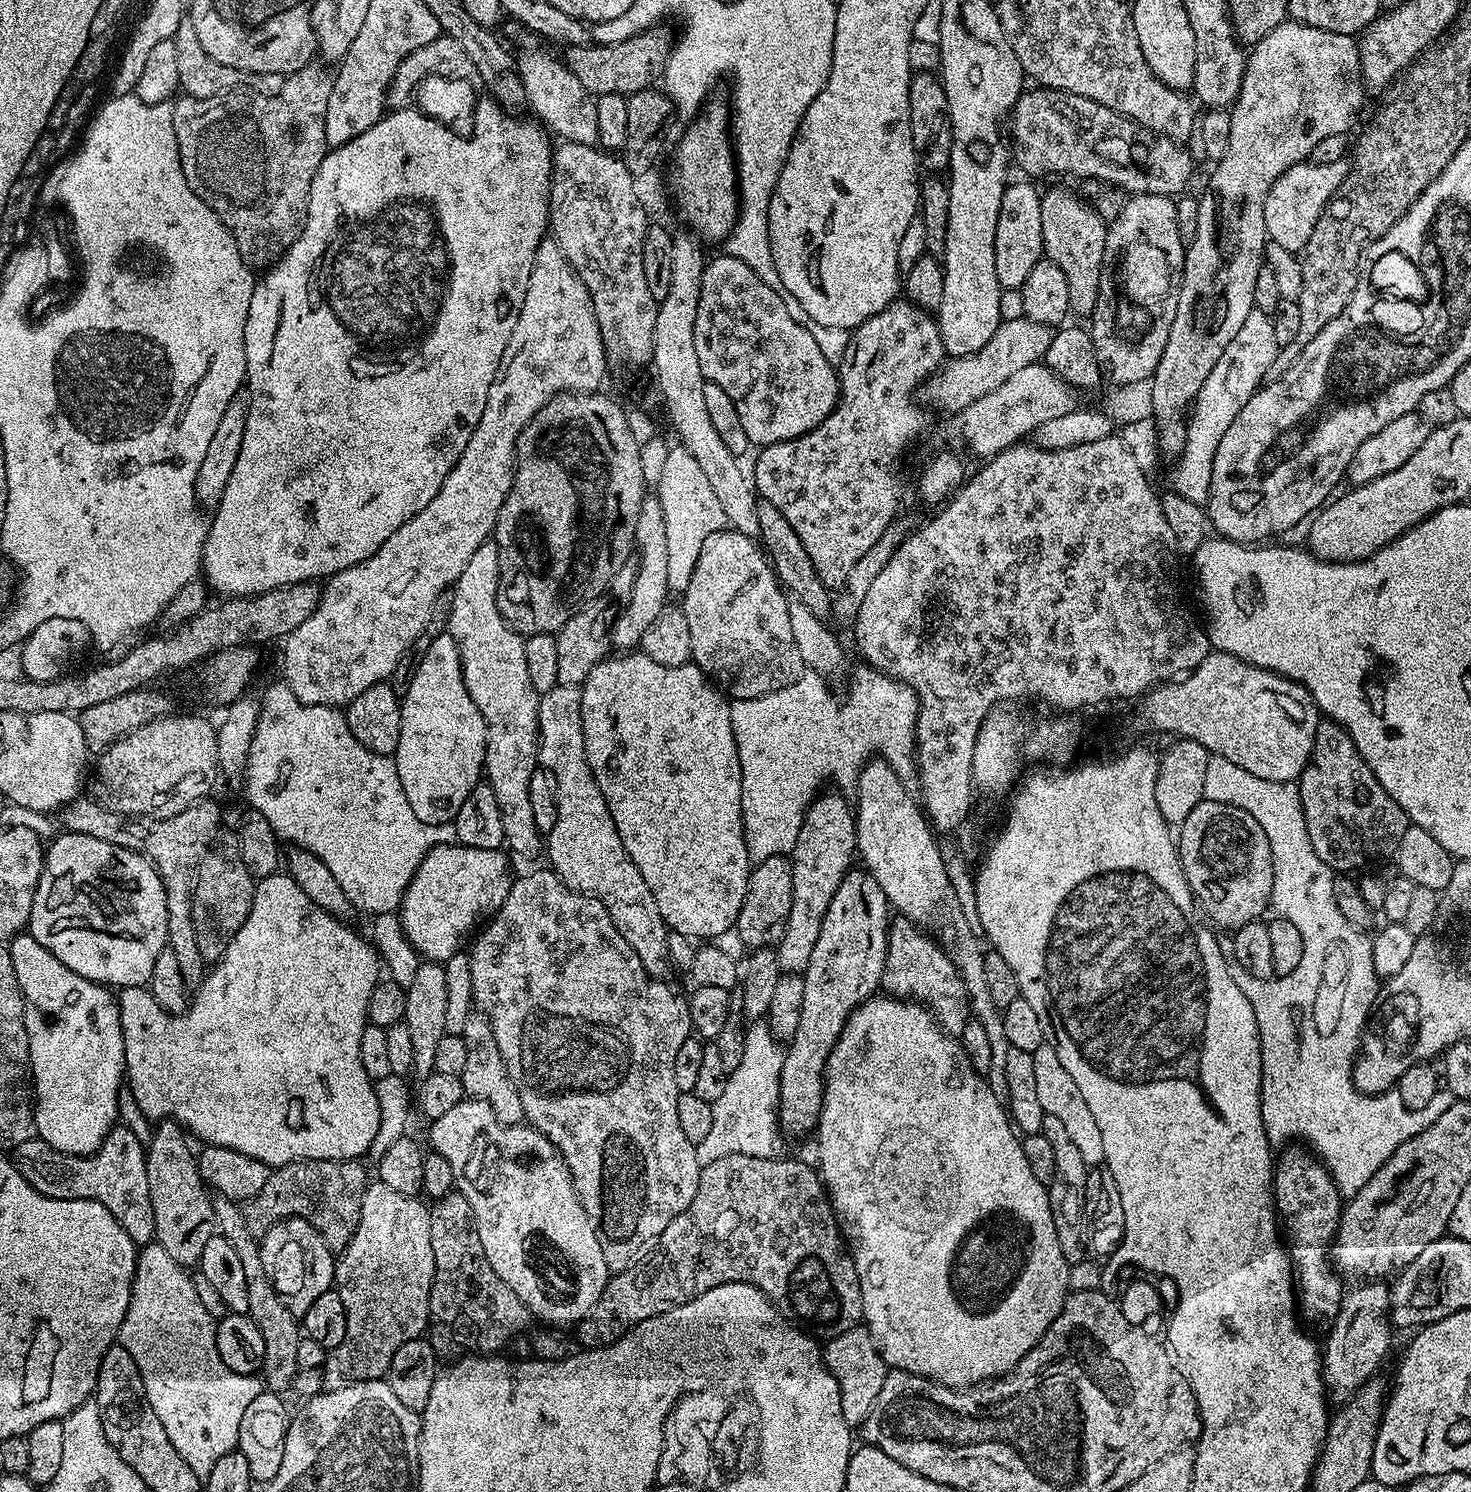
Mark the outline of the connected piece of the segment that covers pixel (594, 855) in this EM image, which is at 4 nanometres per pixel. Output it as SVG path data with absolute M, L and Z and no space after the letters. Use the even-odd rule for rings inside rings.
M556 684L554 690L543 693L538 706L540 727L539 767L546 768L556 784L558 822L546 834L546 856L560 881L585 896L604 901L606 910L618 926L622 938L634 946L634 954L642 958L648 975L667 977L668 936L670 929L658 914L658 902L646 886L646 878L634 866L630 854L618 838L618 826L610 818L606 798L598 790L598 782L588 765L582 734L582 694L574 684ZM612 895L612 900L608 897ZM616 903L616 904L615 904Z

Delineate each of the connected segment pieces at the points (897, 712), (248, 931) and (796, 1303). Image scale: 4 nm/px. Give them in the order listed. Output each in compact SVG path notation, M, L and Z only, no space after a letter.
M863 667L853 674L848 697L841 708L832 697L828 689L831 687L824 677L811 670L805 671L796 683L782 690L729 703L730 722L742 770L742 822L746 850L749 860L756 864L766 862L766 858L791 854L794 842L798 842L798 830L802 830L804 811L821 795L827 780L855 785L861 768L876 757L888 761L901 774L916 772L916 719L920 713L920 699L916 691L878 668Z
M267 876L256 884L246 922L242 922L238 934L234 934L226 946L224 957L215 961L213 968L216 969L213 972L211 969L205 975L203 984L199 985L191 997L188 1011L179 1014L167 1012L158 1006L151 991L144 986L119 989L120 1025L126 1054L126 1088L127 1091L132 1091L132 1100L136 1103L137 1110L148 1120L179 1124L191 1135L193 1132L198 1139L205 1140L205 1145L238 1150L238 1154L258 1158L258 1162L273 1169L292 1164L296 1160L360 1160L367 1157L375 1135L378 1134L380 1108L375 1096L375 1083L366 1074L366 1066L362 1066L362 1030L369 1024L370 994L374 994L374 986L381 979L382 964L375 947L348 927L352 926L314 906L314 902L306 898L306 890L302 890L302 886L298 886L298 882L291 876Z
M726 1154L724 1158L703 1165L694 1202L662 1230L660 1239L643 1259L626 1270L609 1275L608 1285L592 1312L575 1325L576 1340L580 1343L577 1345L586 1349L613 1344L638 1322L688 1304L723 1284L752 1284L789 1321L810 1330L816 1338L837 1336L857 1327L864 1319L860 1279L836 1222L824 1181L813 1165L811 1168L800 1160L780 1159Z

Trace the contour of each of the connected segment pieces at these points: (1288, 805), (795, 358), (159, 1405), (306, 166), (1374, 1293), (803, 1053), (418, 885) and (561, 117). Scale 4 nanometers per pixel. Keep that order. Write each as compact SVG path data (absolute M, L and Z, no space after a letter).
M1212 754L1209 755L1206 766L1204 799L1233 804L1246 810L1246 814L1254 814L1254 818L1258 818L1258 826L1262 826L1262 830L1266 830L1266 838L1270 838L1270 854L1274 866L1271 911L1281 920L1294 922L1294 926L1298 926L1298 934L1302 934L1302 962L1298 962L1298 966L1295 970L1290 970L1290 974L1270 980L1255 978L1236 962L1233 940L1229 933L1220 932L1215 935L1219 950L1229 964L1231 977L1242 994L1250 998L1250 1006L1254 1006L1262 1050L1260 1113L1268 1143L1284 1146L1295 1141L1292 1139L1298 1136L1302 1139L1299 1141L1307 1145L1328 1167L1341 1197L1351 1198L1358 1190L1362 1190L1362 1186L1366 1186L1366 1182L1370 1182L1370 1178L1388 1161L1390 1154L1394 1154L1398 1145L1417 1136L1430 1123L1427 1111L1416 1112L1413 1108L1408 1108L1395 1090L1375 1094L1360 1092L1352 1077L1360 1037L1364 1035L1364 1026L1368 1023L1368 1017L1376 1003L1376 993L1380 991L1382 983L1381 977L1374 970L1372 941L1367 931L1355 928L1338 908L1334 896L1333 869L1322 862L1318 854L1314 854L1314 846L1306 830L1299 783L1255 777L1250 770L1244 770L1234 762Z
M719 254L707 261L704 265L704 273L702 274L702 286L700 287L700 293L698 294L698 318L694 318L694 350L698 353L698 366L702 366L702 374L705 381L722 386L722 390L726 390L727 396L729 396L733 402L734 407L738 410L738 419L742 421L742 426L746 430L746 438L749 445L763 446L766 444L777 444L783 440L797 440L800 436L805 436L810 430L814 430L830 413L836 408L836 403L840 400L840 378L837 369L834 367L833 361L826 354L822 354L822 350L818 350L818 342L814 342L814 334L810 334L807 324L799 324L794 318L790 318L790 310L786 310L786 302L782 302L780 293L770 290L770 286L766 286L766 282L762 282L762 278L758 278L754 274L754 270L750 270L750 266L746 266L746 262L742 262L738 258L727 254Z
M155 1242L143 1245L136 1257L132 1297L118 1333L118 1343L130 1350L130 1358L138 1362L142 1386L146 1386L146 1398L154 1414L158 1414L158 1419L162 1421L166 1438L170 1438L174 1450L182 1454L186 1466L190 1466L196 1476L208 1476L218 1458L236 1448L242 1414L246 1414L246 1406L250 1406L258 1394L266 1391L266 1385L259 1375L238 1374L222 1362L216 1349L214 1318L206 1306L198 1302L198 1290L194 1290L191 1275L185 1265L174 1262L174 1258L170 1258L170 1254L166 1254L166 1250Z
M319 63L307 64L302 70L292 73L285 79L282 90L276 96L263 96L251 90L233 90L221 92L220 95L210 98L194 98L184 94L172 104L174 138L178 142L182 174L190 186L190 190L194 190L194 194L198 194L198 198L202 198L202 202L206 202L206 206L210 206L214 210L214 214L218 214L220 221L232 231L242 258L253 270L271 268L281 256L286 254L286 250L290 250L292 243L300 236L300 232L304 229L304 220L308 216L310 182L314 182L314 174L318 174L318 166L322 166L322 158L330 150L326 142L326 102L330 102L333 73L327 72L323 68L325 65Z
M1384 1282L1361 1285L1361 1288L1349 1287L1345 1291L1336 1320L1326 1332L1328 1345L1322 1348L1324 1383L1331 1399L1336 1402L1347 1401L1367 1380L1373 1379L1392 1348L1394 1325L1390 1319L1392 1298L1389 1285Z
M860 866L849 868L842 878L842 886L838 886L838 890L834 890L834 898L830 898L830 910L826 910L826 918L822 918L822 930L818 934L818 942L814 942L814 954L810 954L810 966L806 966L802 974L802 1018L798 1018L798 1030L794 1030L794 1038L787 1041L780 1075L780 1127L785 1133L811 1133L820 1121L824 1101L824 1067L830 1050L850 1013L859 1004L871 1000L880 988L882 966L886 966L888 949L888 912L890 905L886 894L882 894L882 886L878 886L872 873Z
M459 842L440 844L420 859L420 867L404 897L398 915L406 938L428 962L443 962L461 951L464 935L476 923L496 915L510 894L514 871L500 848L482 850Z
M524 48L515 57L515 70L520 75L522 86L525 87L525 98L527 107L532 108L531 115L549 133L560 135L561 141L569 140L570 142L578 142L579 144L595 145L598 141L598 110L596 109L595 99L587 92L575 74L565 64L565 61L555 56L552 52L547 52L544 48Z

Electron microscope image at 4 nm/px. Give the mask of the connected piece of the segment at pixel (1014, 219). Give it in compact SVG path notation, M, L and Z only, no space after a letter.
M1009 183L1002 198L1002 210L998 210L998 230L994 238L994 270L998 270L1001 289L1024 287L1030 270L1044 256L1042 242L1042 210L1039 191L1035 192L1028 184Z

